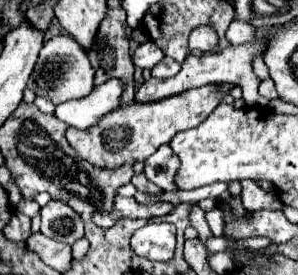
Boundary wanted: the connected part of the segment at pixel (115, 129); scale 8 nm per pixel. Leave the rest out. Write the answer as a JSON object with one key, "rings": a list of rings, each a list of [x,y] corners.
{"rings":[[[232,83],[222,85],[206,85],[198,89],[190,89],[186,93],[168,97],[166,101],[156,101],[154,105],[138,105],[132,101],[130,105],[124,105],[116,109],[114,113],[102,117],[94,127],[90,129],[66,129],[66,139],[72,145],[72,149],[88,163],[96,167],[118,167],[122,163],[134,165],[136,161],[146,161],[160,145],[170,143],[170,139],[186,131],[194,125],[200,125],[212,111],[222,103],[222,99],[234,89]]]}

